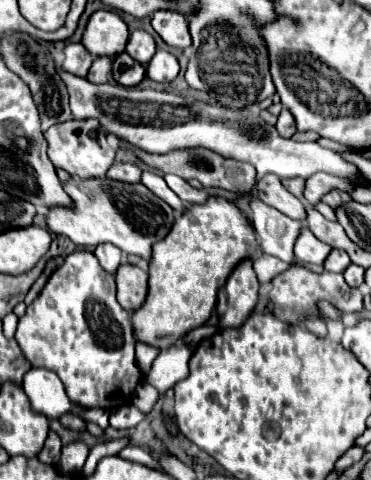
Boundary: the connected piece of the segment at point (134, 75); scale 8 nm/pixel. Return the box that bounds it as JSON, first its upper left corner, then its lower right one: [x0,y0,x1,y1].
[114,52,144,88]

